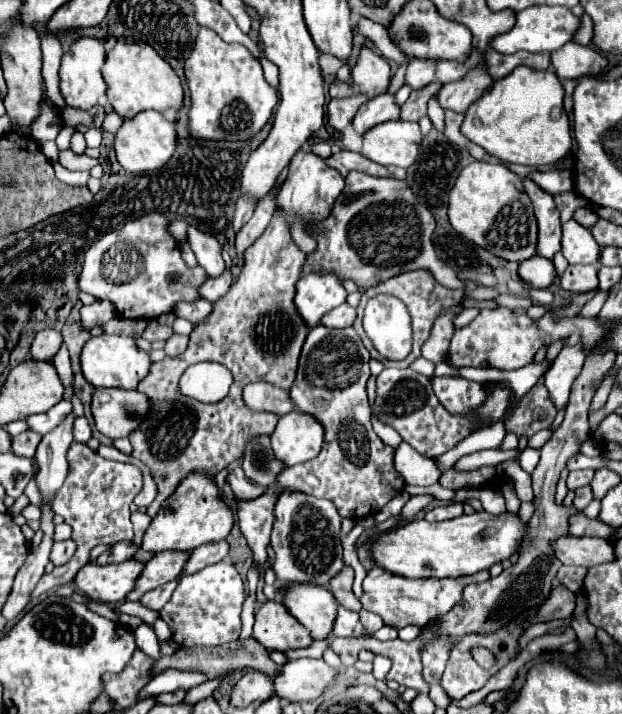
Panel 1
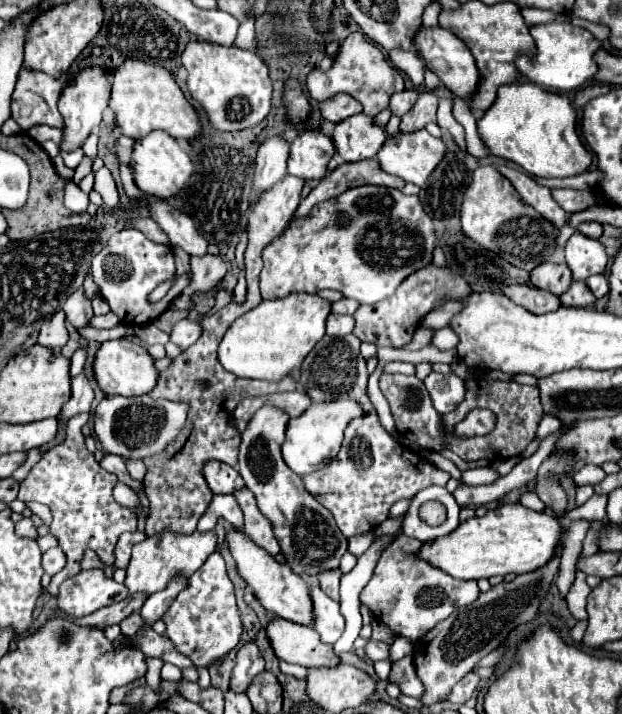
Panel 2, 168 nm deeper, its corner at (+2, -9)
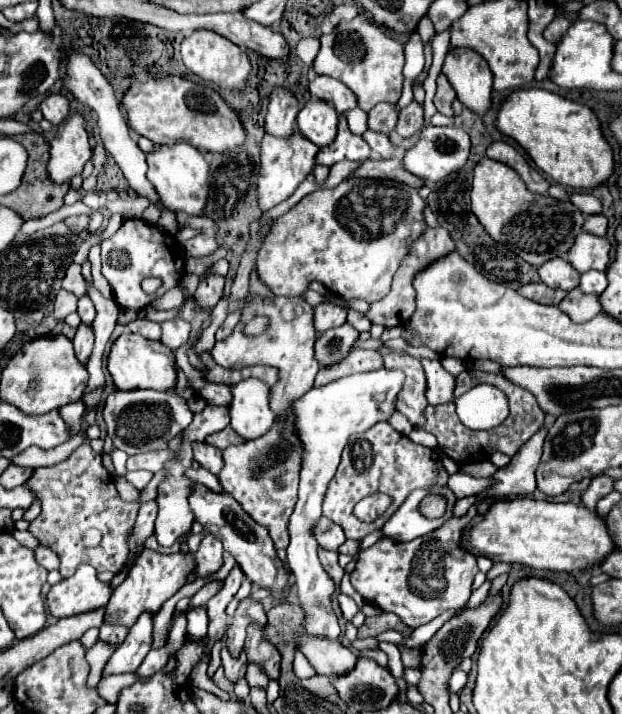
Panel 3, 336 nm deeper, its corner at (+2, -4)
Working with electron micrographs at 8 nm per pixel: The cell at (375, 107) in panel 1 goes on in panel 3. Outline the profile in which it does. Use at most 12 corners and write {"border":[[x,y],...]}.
{"border":[[341,118],[333,144],[317,152],[317,164],[365,160],[371,150]]}

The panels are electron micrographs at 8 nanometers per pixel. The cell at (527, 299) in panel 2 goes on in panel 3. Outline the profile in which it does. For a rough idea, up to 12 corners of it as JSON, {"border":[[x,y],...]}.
{"border":[[539,284],[519,288],[525,298],[559,304],[567,292]]}

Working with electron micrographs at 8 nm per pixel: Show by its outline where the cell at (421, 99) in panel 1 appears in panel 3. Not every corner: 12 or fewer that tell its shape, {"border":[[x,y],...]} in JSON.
{"border":[[413,100],[399,114],[395,134],[409,138],[423,126],[423,108]]}

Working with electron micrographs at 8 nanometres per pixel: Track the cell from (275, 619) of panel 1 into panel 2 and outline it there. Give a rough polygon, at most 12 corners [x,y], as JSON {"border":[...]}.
{"border":[[275,617],[265,629],[281,661],[333,667],[339,657],[311,627]]}

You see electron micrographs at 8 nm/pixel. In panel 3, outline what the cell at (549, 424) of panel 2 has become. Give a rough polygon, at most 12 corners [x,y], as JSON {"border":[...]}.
{"border":[[541,428],[479,496],[529,496],[541,460]]}

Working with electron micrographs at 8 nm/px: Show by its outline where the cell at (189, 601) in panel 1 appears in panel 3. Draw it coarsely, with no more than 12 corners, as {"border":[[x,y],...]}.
{"border":[[205,534],[195,552],[197,576],[217,572],[223,564],[221,540]]}

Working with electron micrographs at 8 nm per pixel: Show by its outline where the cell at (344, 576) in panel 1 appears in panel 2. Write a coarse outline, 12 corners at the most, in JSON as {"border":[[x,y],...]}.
{"border":[[339,569],[317,575],[321,591],[339,601]]}

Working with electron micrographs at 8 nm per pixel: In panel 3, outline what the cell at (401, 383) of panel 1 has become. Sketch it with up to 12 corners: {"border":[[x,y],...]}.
{"border":[[403,350],[383,356],[405,372],[397,410],[413,426],[425,422],[425,374],[419,358]]}

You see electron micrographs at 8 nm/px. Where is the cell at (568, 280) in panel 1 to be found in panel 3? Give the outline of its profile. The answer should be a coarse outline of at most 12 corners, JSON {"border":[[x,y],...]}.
{"border":[[571,290],[559,308],[573,322],[589,322],[601,312],[599,296]]}

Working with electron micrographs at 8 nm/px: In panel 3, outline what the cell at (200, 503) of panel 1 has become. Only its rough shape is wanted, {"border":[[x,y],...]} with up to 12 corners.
{"border":[[141,552],[105,624],[157,614],[195,566],[191,552]]}

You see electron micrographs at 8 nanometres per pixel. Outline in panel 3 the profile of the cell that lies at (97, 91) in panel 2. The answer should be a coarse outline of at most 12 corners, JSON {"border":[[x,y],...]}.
{"border":[[69,116],[51,140],[47,174],[65,184],[91,158],[85,116]]}

